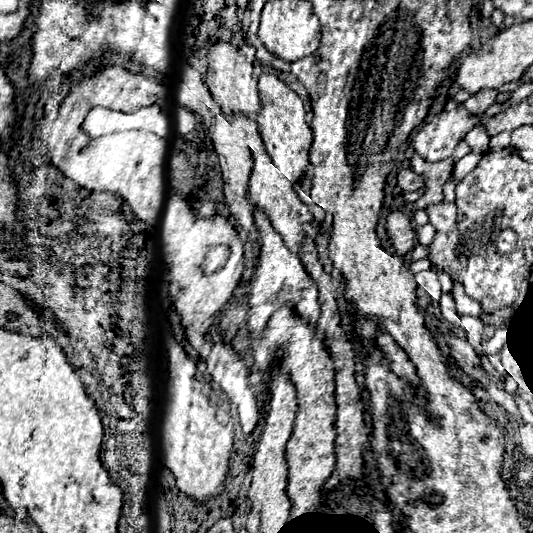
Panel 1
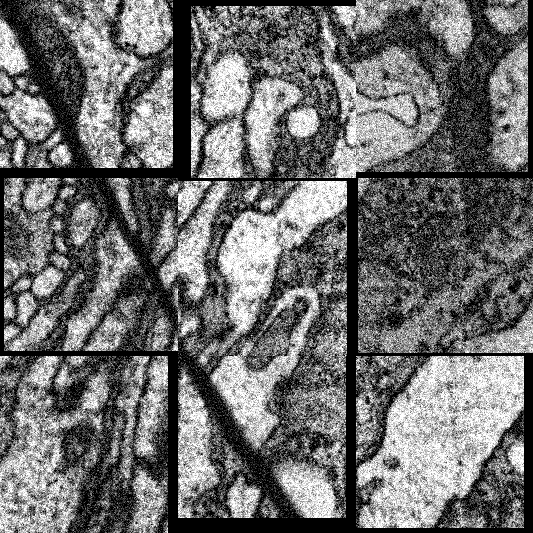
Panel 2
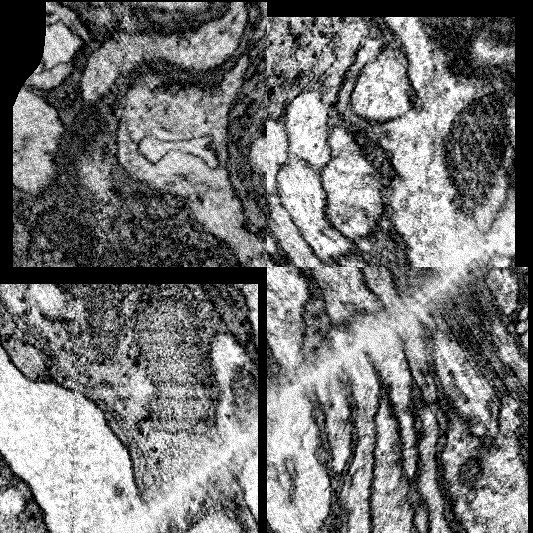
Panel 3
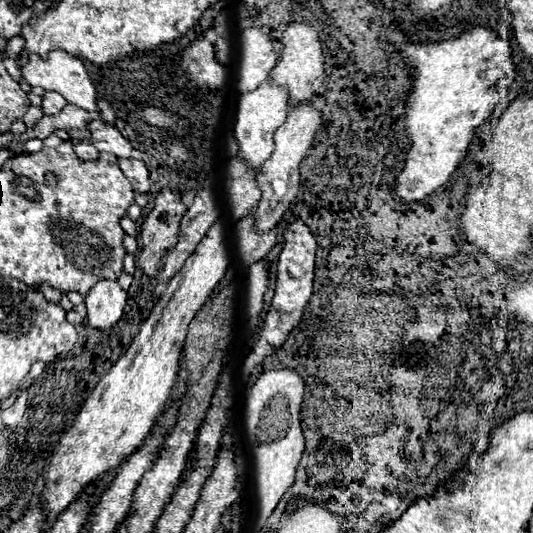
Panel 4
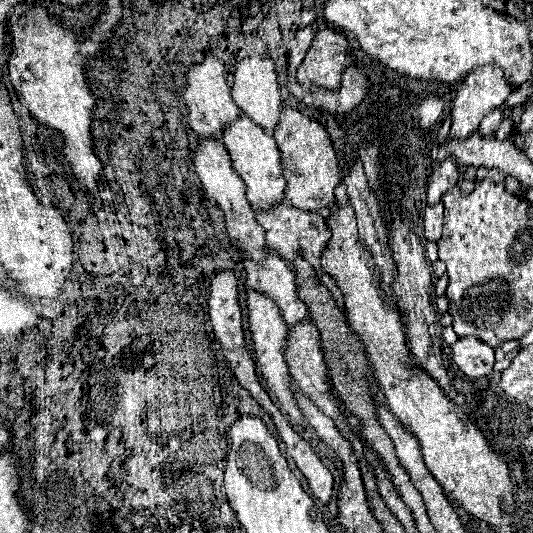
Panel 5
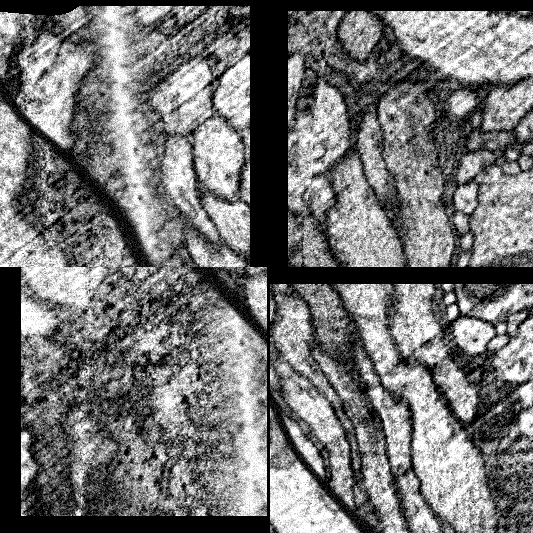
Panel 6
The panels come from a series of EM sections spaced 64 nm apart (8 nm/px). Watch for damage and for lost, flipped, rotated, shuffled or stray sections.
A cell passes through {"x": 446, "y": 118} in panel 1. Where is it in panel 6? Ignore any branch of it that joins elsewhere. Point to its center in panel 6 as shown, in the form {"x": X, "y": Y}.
{"x": 470, "y": 163}

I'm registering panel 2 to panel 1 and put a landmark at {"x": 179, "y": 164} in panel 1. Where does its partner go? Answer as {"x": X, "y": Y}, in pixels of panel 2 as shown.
{"x": 307, "y": 164}

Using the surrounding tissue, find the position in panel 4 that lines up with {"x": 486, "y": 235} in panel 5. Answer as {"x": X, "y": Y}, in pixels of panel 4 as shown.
{"x": 70, "y": 185}

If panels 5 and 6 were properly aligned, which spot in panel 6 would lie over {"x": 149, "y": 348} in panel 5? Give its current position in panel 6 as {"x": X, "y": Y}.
{"x": 182, "y": 352}

